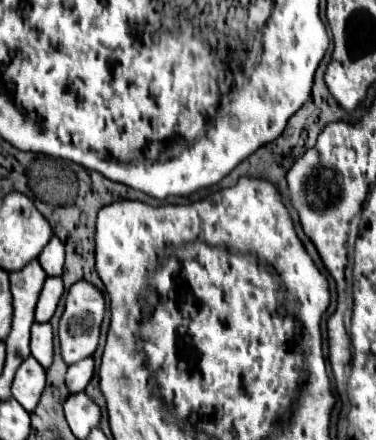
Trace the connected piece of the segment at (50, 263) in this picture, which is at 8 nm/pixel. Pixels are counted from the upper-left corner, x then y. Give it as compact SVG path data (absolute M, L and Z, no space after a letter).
M52 236L52 240L44 246L42 254L38 256L38 262L42 264L42 270L46 276L62 276L64 268L64 244Z

